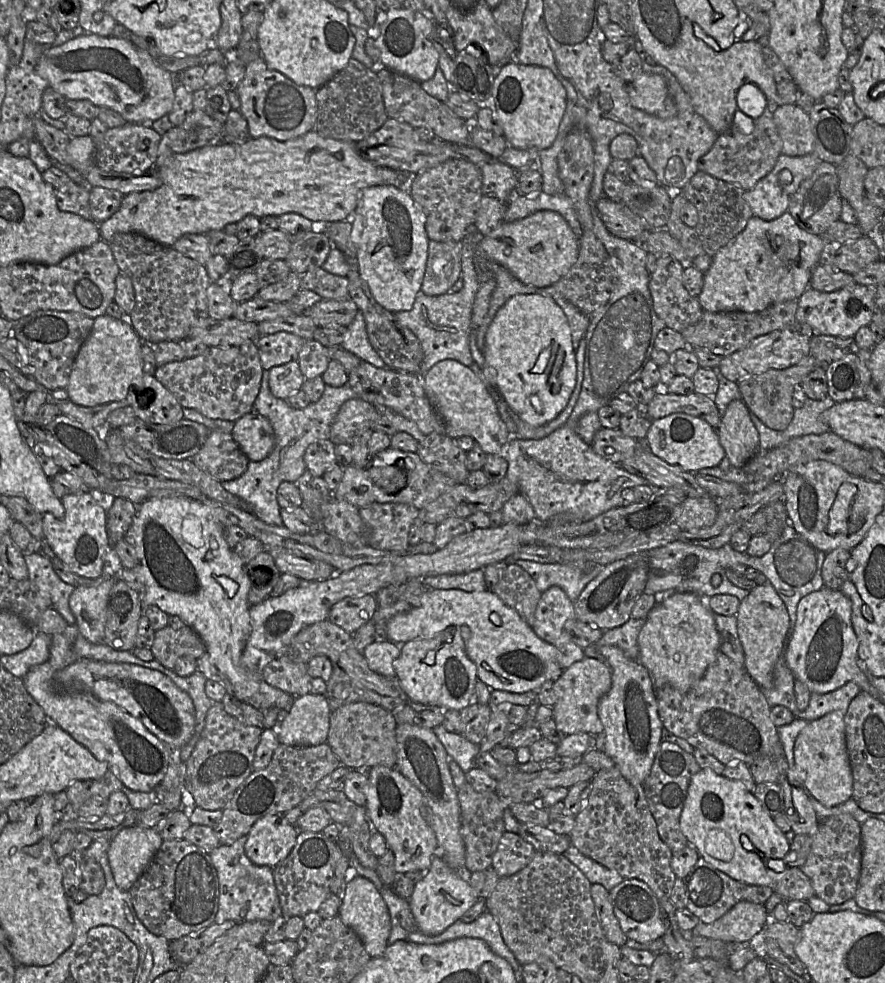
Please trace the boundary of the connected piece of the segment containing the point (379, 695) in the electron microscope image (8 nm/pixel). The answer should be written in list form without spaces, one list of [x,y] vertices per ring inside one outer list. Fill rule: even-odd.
[[[329,619],[303,628],[281,654],[294,662],[305,664],[317,655],[329,657],[332,662],[332,675],[327,681],[325,697],[331,711],[353,702],[367,702],[393,711],[409,700],[397,677],[386,677],[371,670],[364,654],[356,649],[352,635]]]

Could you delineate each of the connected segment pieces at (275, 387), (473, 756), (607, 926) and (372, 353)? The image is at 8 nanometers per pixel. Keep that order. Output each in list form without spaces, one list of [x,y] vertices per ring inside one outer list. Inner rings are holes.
[[[298,361],[275,366],[269,370],[269,389],[276,398],[286,400],[302,389],[305,378]]]
[[[442,725],[435,727],[433,731],[450,759],[454,760],[464,773],[475,768],[475,761],[481,753],[481,745],[470,742],[463,735],[448,732]]]
[[[601,884],[591,885],[591,897],[606,939],[623,947],[629,940],[621,929],[610,900],[610,892]]]
[[[358,311],[353,322],[347,327],[345,339],[340,346],[374,367],[386,368],[386,364],[368,340],[364,317],[360,311]]]

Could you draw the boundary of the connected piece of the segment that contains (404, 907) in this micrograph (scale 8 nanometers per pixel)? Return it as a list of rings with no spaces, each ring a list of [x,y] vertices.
[[[386,886],[380,890],[385,901],[391,921],[391,931],[388,945],[405,940],[418,944],[431,944],[431,936],[422,933],[413,917],[409,901],[399,897],[392,889]]]

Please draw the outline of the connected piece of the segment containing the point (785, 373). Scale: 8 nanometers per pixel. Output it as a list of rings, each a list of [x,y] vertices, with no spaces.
[[[807,356],[796,365],[783,370],[768,370],[764,373],[750,376],[738,382],[738,389],[742,395],[742,401],[749,412],[757,416],[768,428],[775,431],[783,431],[791,423],[794,415],[792,397],[794,387],[801,384],[803,378],[816,368],[825,368],[827,365],[812,356]]]

